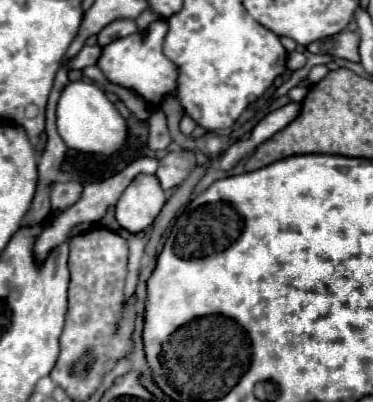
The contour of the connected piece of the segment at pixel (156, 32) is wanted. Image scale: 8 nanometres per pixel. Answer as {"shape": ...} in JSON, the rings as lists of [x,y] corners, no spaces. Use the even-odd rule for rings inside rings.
{"shape":[[[156,20],[146,28],[146,36],[136,32],[124,38],[116,38],[102,48],[102,54],[98,58],[98,68],[104,72],[106,80],[110,84],[118,84],[142,96],[150,110],[158,108],[162,98],[176,90],[178,66],[172,60],[168,60],[162,52],[162,42],[164,42],[166,32],[168,32],[168,22]]]}

